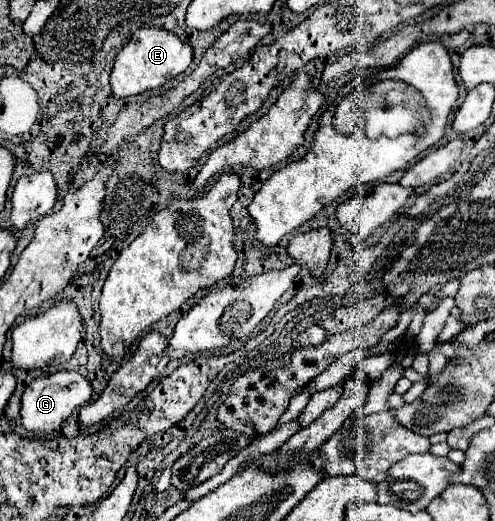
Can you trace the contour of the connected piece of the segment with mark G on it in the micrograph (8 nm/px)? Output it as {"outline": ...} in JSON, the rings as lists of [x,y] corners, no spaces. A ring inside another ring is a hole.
{"outline":[[[61,370],[45,378],[35,378],[21,396],[21,424],[27,432],[49,436],[59,430],[59,426],[71,416],[75,408],[87,406],[91,400],[91,384],[79,372]]]}

